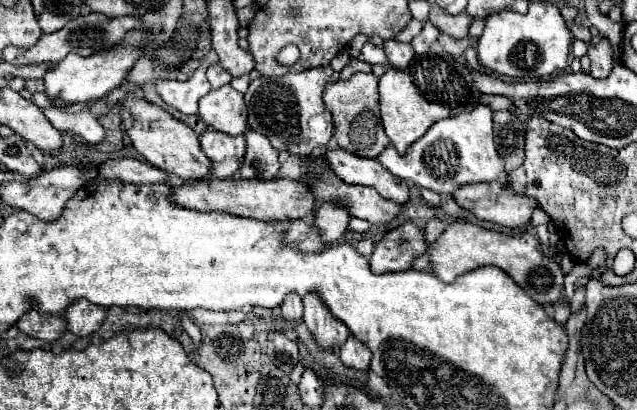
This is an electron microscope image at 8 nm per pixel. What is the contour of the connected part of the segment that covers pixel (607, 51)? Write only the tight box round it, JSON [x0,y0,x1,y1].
[589,38,613,78]

